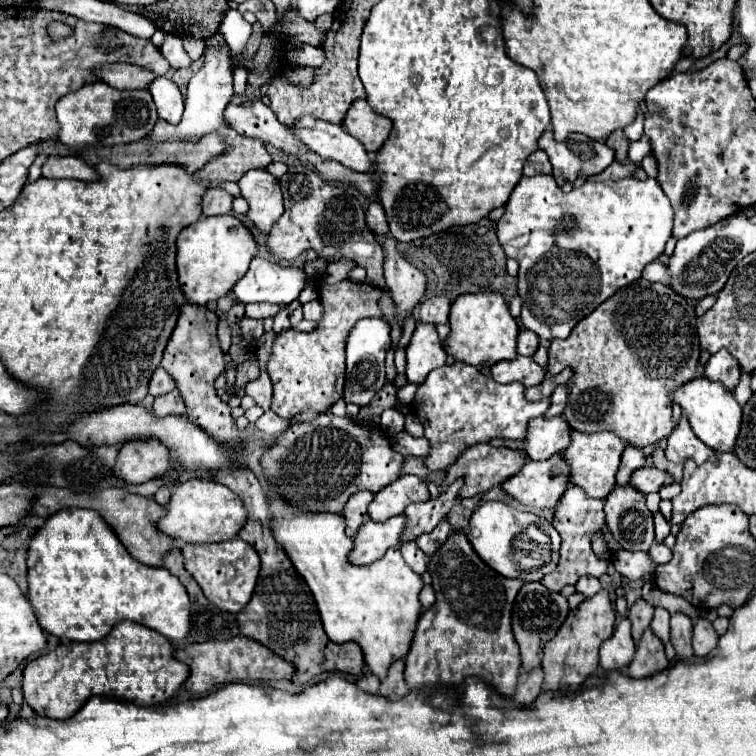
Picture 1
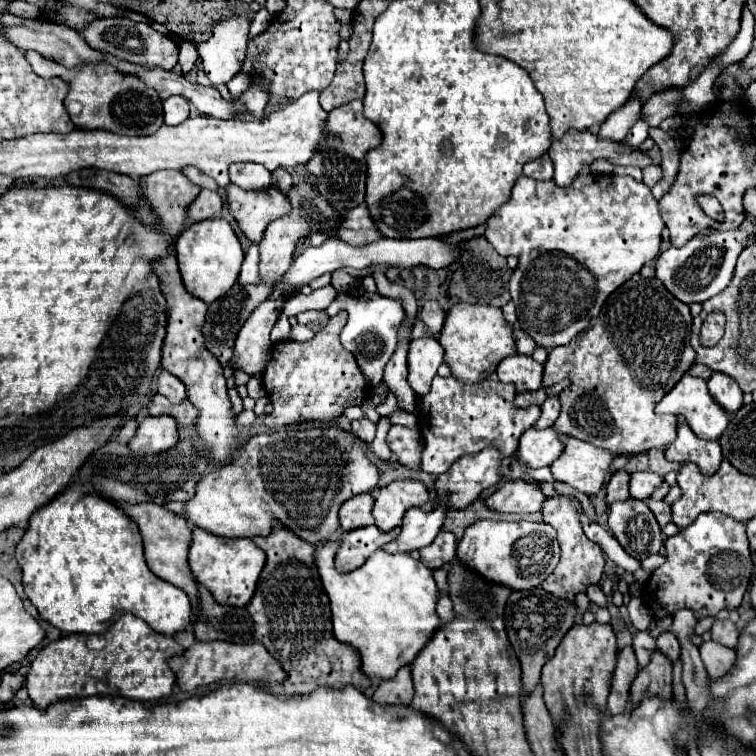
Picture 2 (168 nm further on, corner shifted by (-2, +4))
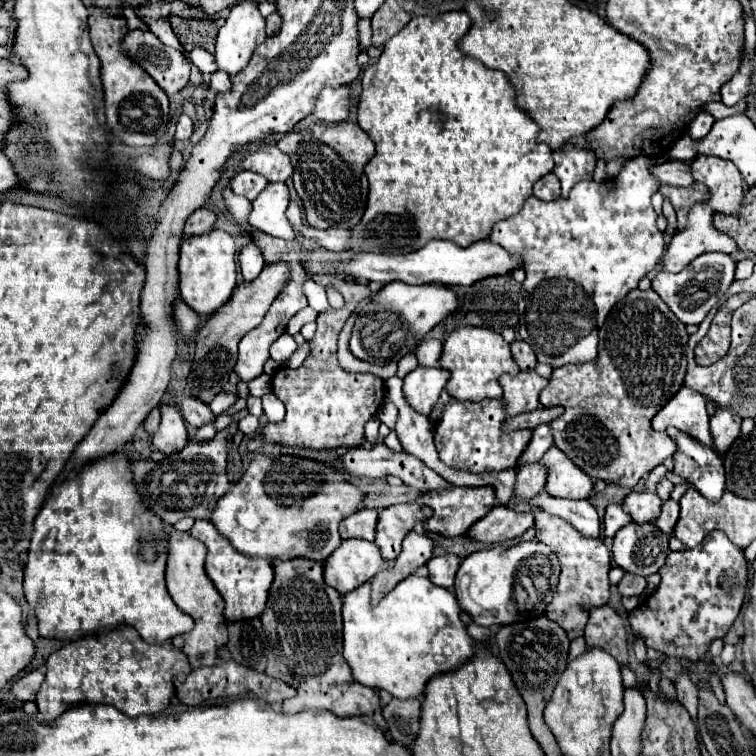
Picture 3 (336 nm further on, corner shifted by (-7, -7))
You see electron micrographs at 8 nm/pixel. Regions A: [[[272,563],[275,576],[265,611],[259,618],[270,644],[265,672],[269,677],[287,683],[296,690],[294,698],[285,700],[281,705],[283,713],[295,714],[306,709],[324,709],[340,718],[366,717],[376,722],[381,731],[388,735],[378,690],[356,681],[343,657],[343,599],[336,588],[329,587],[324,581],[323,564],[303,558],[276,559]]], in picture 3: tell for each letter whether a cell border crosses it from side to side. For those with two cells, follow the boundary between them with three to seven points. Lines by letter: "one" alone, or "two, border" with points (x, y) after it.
A: one

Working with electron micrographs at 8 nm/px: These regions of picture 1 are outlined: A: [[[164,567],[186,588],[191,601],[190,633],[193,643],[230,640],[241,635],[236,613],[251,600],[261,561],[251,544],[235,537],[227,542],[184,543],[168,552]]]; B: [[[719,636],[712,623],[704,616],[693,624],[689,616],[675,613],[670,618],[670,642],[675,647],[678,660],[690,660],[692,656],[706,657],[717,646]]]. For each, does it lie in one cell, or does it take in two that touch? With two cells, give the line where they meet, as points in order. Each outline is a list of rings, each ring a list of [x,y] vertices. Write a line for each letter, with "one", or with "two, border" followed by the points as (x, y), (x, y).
A: two, border (179, 546), (184, 568), (194, 579), (202, 593), (213, 604), (235, 613)
B: two, border (694, 624), (691, 639), (694, 655)

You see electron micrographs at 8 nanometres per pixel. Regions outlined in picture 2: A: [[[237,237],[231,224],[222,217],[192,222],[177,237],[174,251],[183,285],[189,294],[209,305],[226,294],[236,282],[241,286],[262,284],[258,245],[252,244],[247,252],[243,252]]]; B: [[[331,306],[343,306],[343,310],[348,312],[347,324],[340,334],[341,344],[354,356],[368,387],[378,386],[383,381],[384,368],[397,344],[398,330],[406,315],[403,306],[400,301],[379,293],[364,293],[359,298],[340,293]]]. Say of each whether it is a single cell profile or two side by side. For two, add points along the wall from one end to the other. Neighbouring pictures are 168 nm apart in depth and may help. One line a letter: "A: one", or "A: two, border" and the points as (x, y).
A: two, border (244, 252), (243, 261), (237, 276), (238, 281)
B: one

